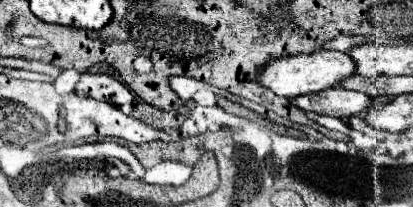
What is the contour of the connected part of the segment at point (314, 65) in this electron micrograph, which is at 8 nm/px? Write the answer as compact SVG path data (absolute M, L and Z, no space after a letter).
M315 51L311 55L297 55L297 57L281 57L277 61L267 63L261 69L259 83L269 87L273 93L283 95L283 97L299 97L307 93L319 93L323 89L333 89L339 87L347 77L357 75L355 61L347 53L339 51Z

